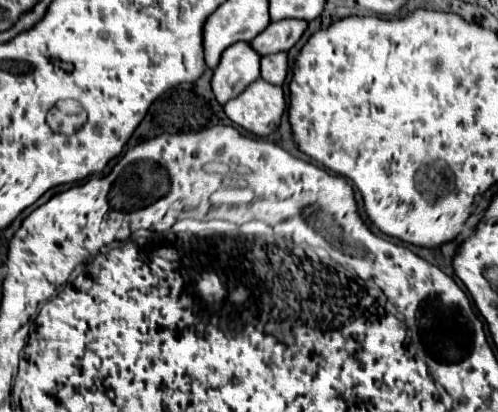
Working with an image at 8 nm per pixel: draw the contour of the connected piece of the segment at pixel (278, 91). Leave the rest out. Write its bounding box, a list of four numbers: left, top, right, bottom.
[225,79,285,137]

